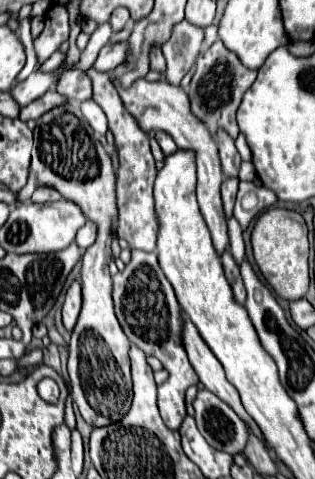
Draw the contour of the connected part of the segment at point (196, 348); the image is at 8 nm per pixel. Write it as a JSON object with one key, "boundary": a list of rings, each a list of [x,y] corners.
{"boundary":[[[185,320],[185,328],[183,328],[183,342],[185,342],[185,350],[189,354],[189,360],[201,380],[201,384],[211,390],[213,394],[217,394],[225,404],[229,404],[237,416],[243,418],[243,422],[247,426],[251,426],[251,432],[257,434],[257,438],[263,438],[259,426],[249,418],[247,410],[241,404],[239,392],[237,388],[225,378],[223,366],[217,362],[217,358],[213,358],[213,352],[205,346],[205,342],[201,342],[201,338],[197,338],[197,330],[193,330],[193,322]]]}

